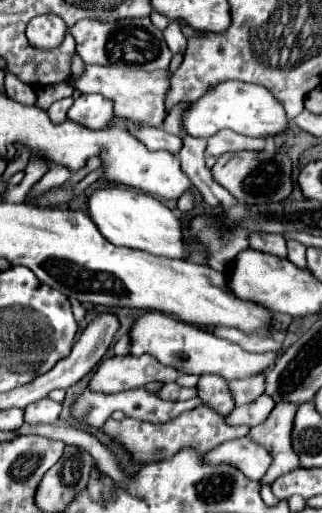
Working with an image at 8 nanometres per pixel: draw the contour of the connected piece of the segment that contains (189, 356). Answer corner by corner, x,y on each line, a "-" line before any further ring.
157,310
145,312
143,316
139,316
129,330
129,338
131,338
131,346
129,346
131,356
149,354
149,356
157,358
161,364
173,366
181,374
219,374
227,380
235,380
235,378
247,378
247,376
259,374
267,368
271,368
277,360
275,352
267,352
267,354
245,352
241,346
237,346
229,340
217,338
215,334
211,334
199,326
181,322
173,316
167,316

